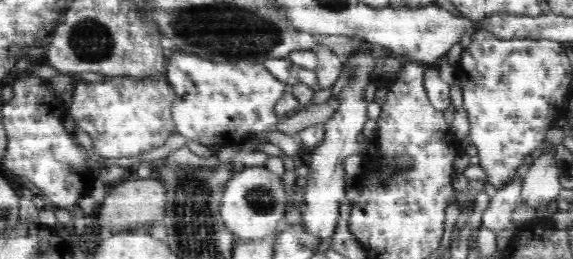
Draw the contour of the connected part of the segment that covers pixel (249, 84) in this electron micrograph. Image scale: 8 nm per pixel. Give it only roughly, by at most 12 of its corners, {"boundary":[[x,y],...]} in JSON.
{"boundary":[[175,50],[177,132],[217,152],[279,132],[289,86],[264,65]]}

